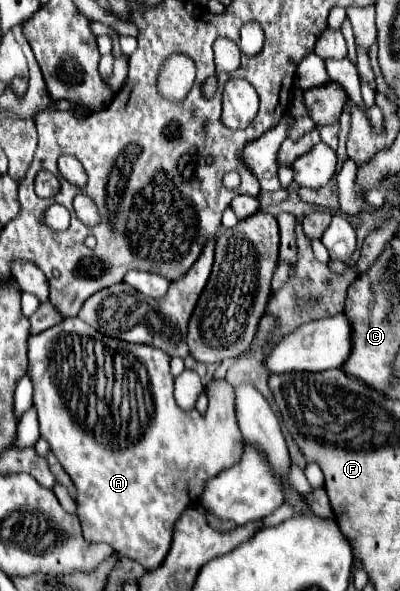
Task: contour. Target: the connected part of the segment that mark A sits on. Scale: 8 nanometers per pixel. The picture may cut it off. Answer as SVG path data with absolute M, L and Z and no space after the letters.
M66 317L58 325L28 337L28 375L34 383L34 407L38 411L38 421L40 421L40 431L42 437L50 443L52 453L58 457L66 473L72 477L78 489L78 517L82 523L82 531L86 541L90 543L108 543L114 551L128 555L130 559L138 561L144 569L156 569L172 541L172 529L180 513L192 505L206 483L206 479L218 475L222 469L228 469L240 461L240 455L244 453L244 437L238 427L236 419L236 395L234 387L226 383L226 379L210 380L206 386L208 397L208 408L206 415L200 415L198 411L182 411L176 401L174 401L174 379L170 379L170 357L150 345L126 345L126 351L118 351L122 359L122 373L128 379L128 389L130 389L130 405L132 405L132 415L128 423L128 431L136 431L132 441L126 447L112 447L112 445L100 445L86 429L72 417L70 413L70 399L74 391L80 391L80 375L82 369L86 367L86 349L88 349L88 339L104 339L110 343L108 337L102 337L98 331L82 323L78 317Z

